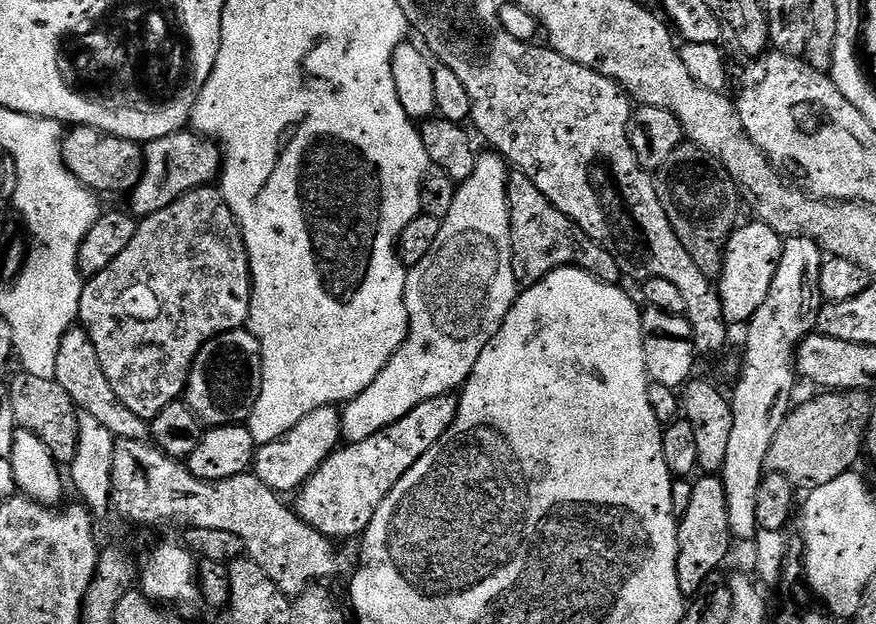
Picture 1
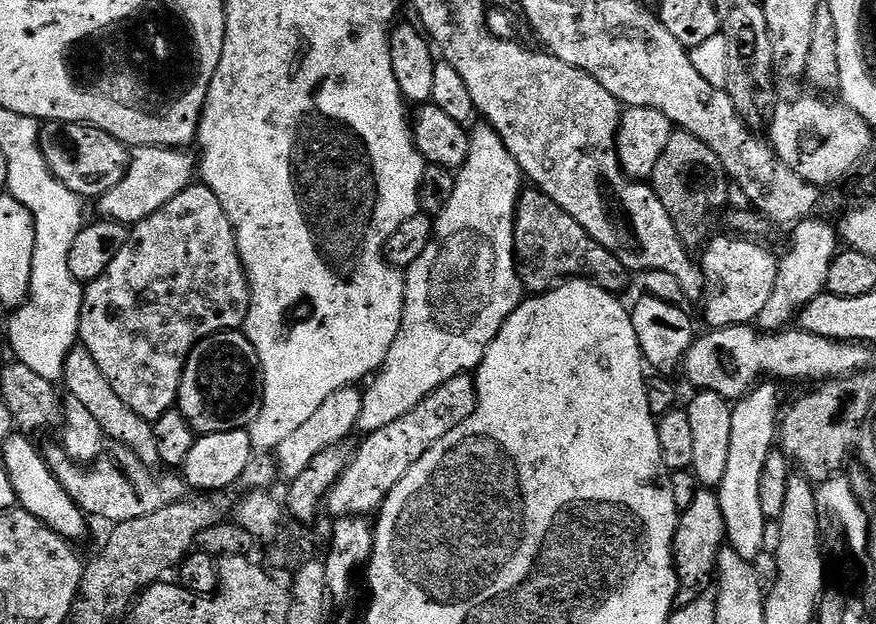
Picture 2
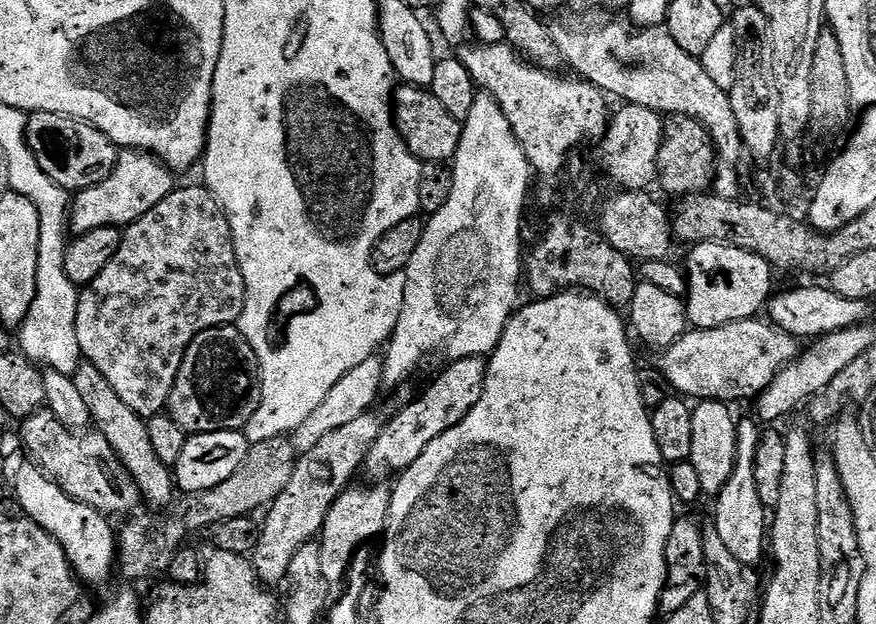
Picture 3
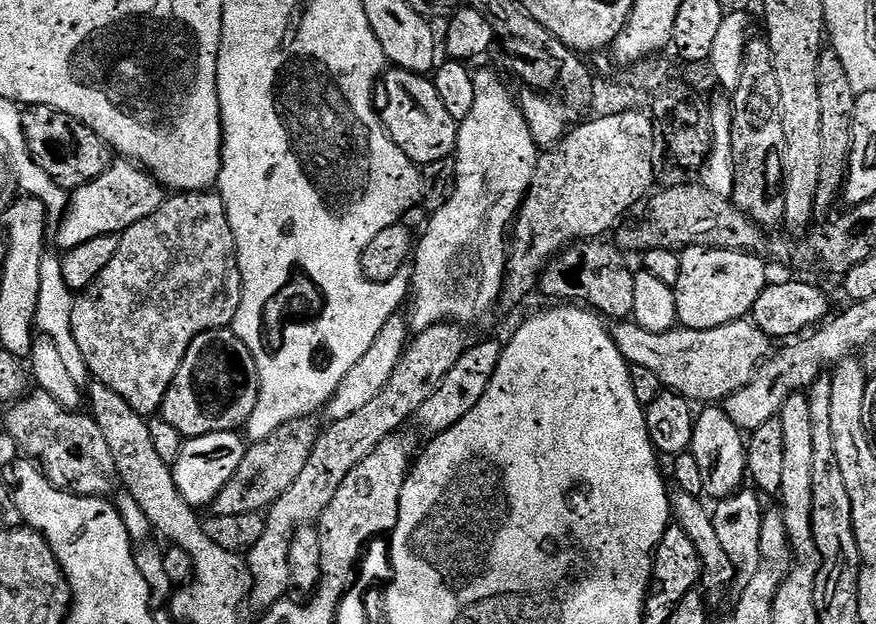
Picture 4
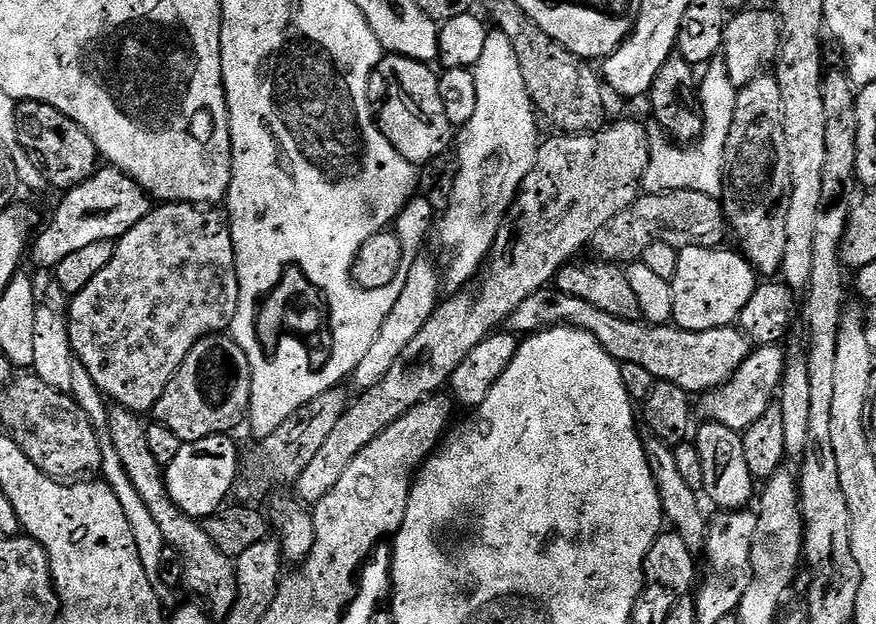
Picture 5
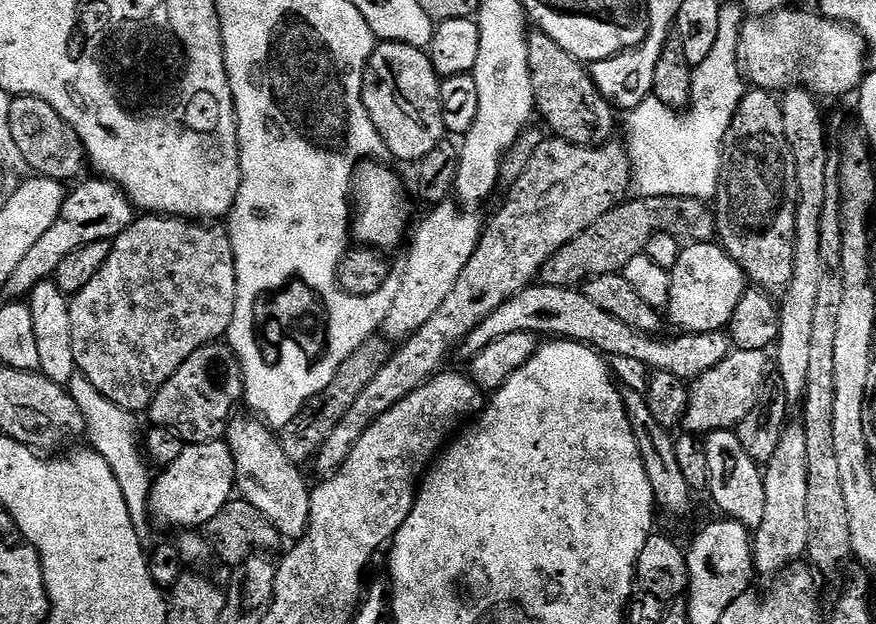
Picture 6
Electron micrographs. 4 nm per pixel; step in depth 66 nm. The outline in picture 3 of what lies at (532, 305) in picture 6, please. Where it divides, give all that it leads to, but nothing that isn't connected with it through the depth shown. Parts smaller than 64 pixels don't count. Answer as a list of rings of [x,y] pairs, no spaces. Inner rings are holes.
[[[767,319],[739,320],[726,326],[685,332],[681,340],[659,353],[658,367],[668,379],[669,389],[689,401],[751,401],[759,397],[791,360],[796,359],[796,344],[797,337],[786,334],[786,330]]]

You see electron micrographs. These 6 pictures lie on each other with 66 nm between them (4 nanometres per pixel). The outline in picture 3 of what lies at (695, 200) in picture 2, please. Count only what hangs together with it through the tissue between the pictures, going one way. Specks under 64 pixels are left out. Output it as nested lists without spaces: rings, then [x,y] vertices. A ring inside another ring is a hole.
[[[669,115],[664,122],[664,137],[658,150],[658,184],[675,198],[704,194],[716,183],[717,167],[718,153],[710,133],[689,116]]]

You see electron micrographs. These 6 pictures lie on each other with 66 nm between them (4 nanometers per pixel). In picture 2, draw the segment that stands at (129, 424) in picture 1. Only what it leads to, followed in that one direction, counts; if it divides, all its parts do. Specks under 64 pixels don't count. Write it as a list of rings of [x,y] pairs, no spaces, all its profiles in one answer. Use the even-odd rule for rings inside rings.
[[[82,346],[70,350],[70,354],[66,358],[62,384],[63,387],[68,387],[67,395],[78,398],[78,402],[82,402],[82,406],[97,420],[98,426],[104,431],[105,437],[109,441],[117,440],[115,442],[117,445],[138,454],[140,461],[146,465],[152,466],[157,463],[158,446],[154,443],[154,430],[151,423],[143,420],[138,414],[134,414],[134,410],[130,410],[130,406],[126,406],[126,402],[122,402],[122,398],[118,398],[118,393],[111,388],[106,374],[102,374],[98,362],[94,362],[90,350],[86,350]]]

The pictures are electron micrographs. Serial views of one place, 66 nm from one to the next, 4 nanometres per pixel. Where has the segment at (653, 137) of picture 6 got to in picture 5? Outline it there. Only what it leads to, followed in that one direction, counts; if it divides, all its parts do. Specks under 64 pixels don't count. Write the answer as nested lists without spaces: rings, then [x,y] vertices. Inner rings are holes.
[[[717,58],[703,69],[698,80],[700,94],[700,112],[704,115],[704,131],[698,139],[681,146],[671,139],[653,139],[648,150],[648,165],[644,171],[645,193],[669,192],[670,190],[698,190],[702,194],[710,194],[717,198],[724,195],[724,155],[726,154],[726,138],[730,138],[730,126],[734,122],[736,94],[738,85],[730,80],[723,59]]]

